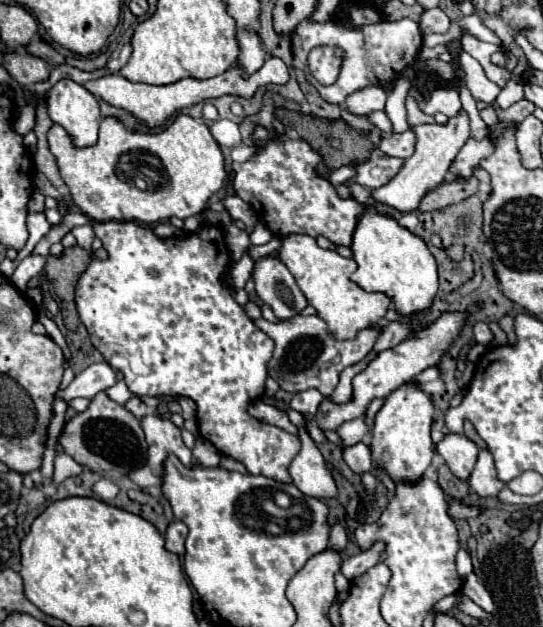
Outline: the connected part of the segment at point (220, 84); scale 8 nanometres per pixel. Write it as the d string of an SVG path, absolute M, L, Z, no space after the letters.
M269 55L265 59L265 63L261 65L261 69L257 69L255 73L251 73L249 77L245 77L245 71L239 63L235 63L233 67L229 67L225 73L221 75L215 75L211 79L197 79L197 77L183 77L175 83L169 83L169 85L149 85L149 83L133 83L129 79L123 79L121 75L107 75L107 77L101 77L101 79L95 79L95 81L87 81L83 83L83 87L87 87L95 97L99 99L105 99L107 103L111 105L117 105L117 107L123 107L127 111L131 111L135 117L143 119L149 127L155 127L155 125L161 125L165 119L169 119L169 115L181 107L187 107L187 105L193 105L193 103L199 103L203 99L211 99L211 97L221 97L221 95L243 95L243 97L251 97L257 87L261 85L267 85L267 83L287 83L289 79L289 71L287 71L287 65L279 59L279 57L273 57Z

